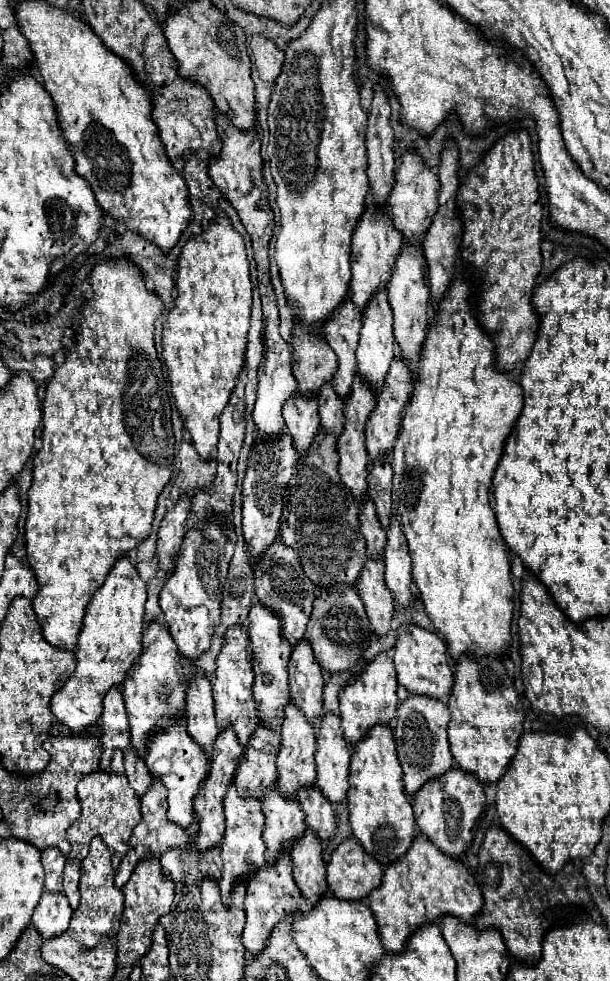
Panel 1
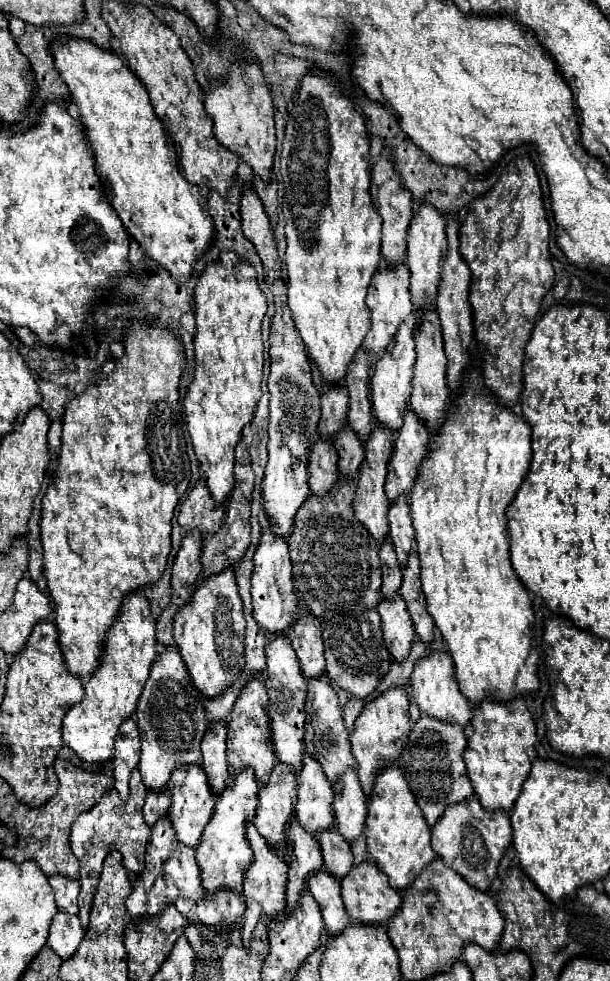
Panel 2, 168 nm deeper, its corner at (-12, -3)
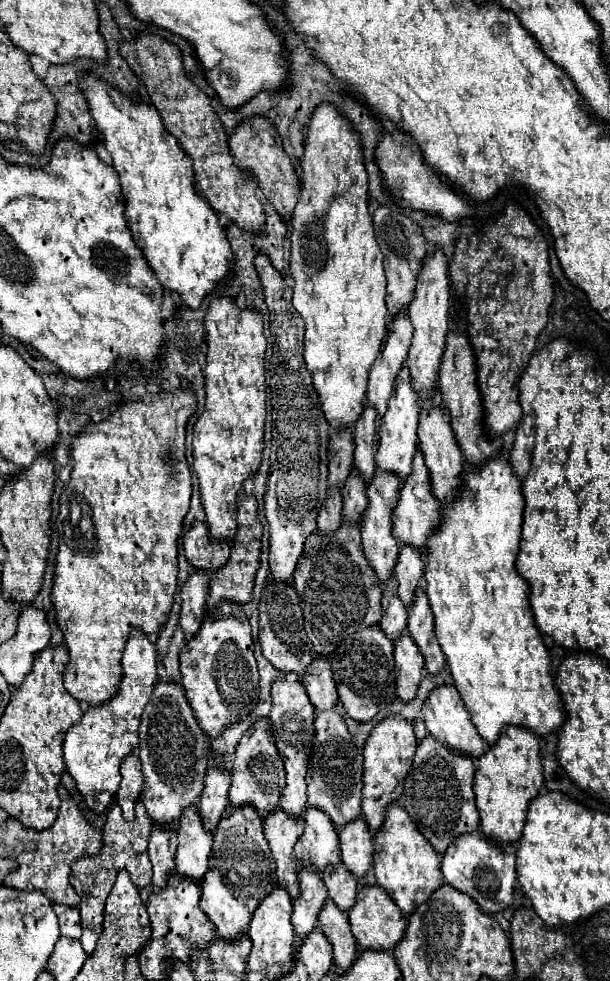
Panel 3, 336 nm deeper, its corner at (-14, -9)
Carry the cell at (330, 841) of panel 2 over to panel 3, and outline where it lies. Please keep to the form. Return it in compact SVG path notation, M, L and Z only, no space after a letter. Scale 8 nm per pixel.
M340 861L336 867L322 873L322 879L328 887L328 897L340 905L340 909L348 911L356 899L358 881L356 877L346 869L346 865Z

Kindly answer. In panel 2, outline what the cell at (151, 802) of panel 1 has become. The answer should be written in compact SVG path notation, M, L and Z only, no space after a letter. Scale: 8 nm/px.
M162 817L152 827L152 839L146 855L146 869L134 883L134 891L126 901L128 913L134 923L140 923L142 917L156 917L168 905L174 905L178 899L188 899L192 903L206 899L206 891L200 885L200 869L196 863L196 851L182 845L176 839L174 829L170 827L168 817Z

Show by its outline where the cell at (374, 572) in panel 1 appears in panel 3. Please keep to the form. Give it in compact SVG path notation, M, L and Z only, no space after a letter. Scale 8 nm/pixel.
M408 629L394 643L394 661L396 661L396 693L402 701L410 701L416 695L418 683L424 671L424 657L420 655L418 645L412 641Z

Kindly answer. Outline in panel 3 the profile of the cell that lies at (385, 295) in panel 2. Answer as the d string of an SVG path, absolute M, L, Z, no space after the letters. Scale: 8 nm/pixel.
M406 311L396 313L396 317L390 321L388 337L382 343L380 355L376 357L374 365L370 367L370 379L368 379L368 403L376 407L378 415L382 417L386 411L388 397L394 387L394 379L408 355L412 339L412 323L406 315Z

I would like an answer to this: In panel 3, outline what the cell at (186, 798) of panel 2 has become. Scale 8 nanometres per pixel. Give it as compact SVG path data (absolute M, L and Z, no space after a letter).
M186 807L178 821L178 851L176 871L190 879L202 879L208 871L208 857L212 849L212 831L204 829L198 807Z

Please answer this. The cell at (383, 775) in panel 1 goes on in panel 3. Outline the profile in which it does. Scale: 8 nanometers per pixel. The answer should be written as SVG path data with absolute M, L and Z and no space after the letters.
M398 803L386 807L384 823L374 835L374 873L378 885L388 891L406 917L442 885L440 855L430 847L428 839L424 839L412 817Z

